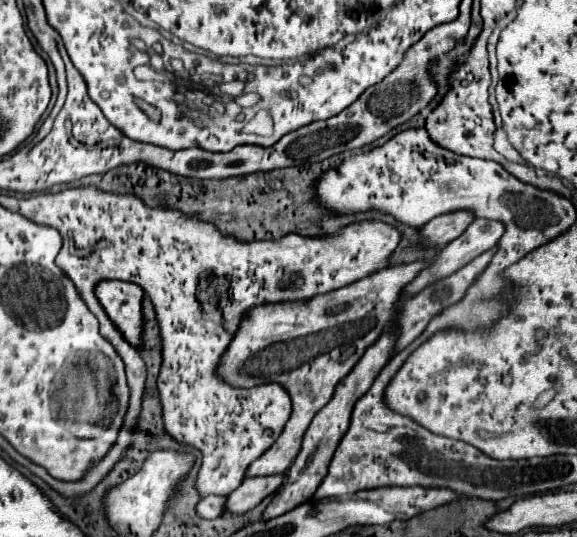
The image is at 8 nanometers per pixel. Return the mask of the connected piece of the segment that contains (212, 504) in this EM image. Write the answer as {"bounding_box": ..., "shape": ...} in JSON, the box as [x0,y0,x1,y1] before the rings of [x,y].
{"bounding_box":[196,496,226,518],"shape":[[[204,496],[196,504],[196,514],[200,518],[220,518],[224,514],[226,496]]]}

